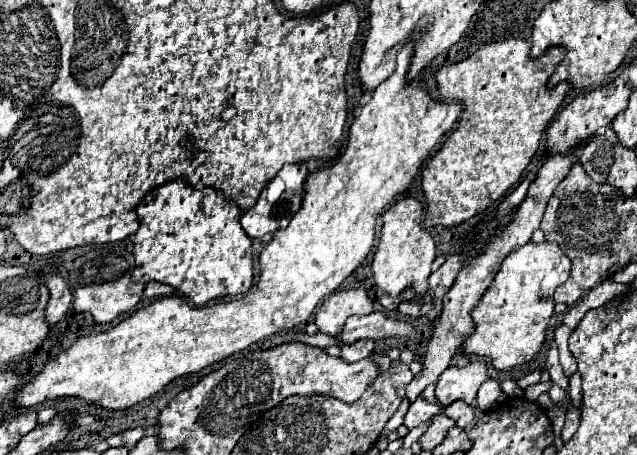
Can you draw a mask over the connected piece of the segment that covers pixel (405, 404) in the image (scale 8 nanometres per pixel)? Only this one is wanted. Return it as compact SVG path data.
M405 397L402 400L397 412L389 419L389 421L385 425L383 431L381 432L380 437L386 438L389 433L397 430L397 428L403 424L404 416L407 413L409 405L410 405L410 403L409 403L408 399Z

